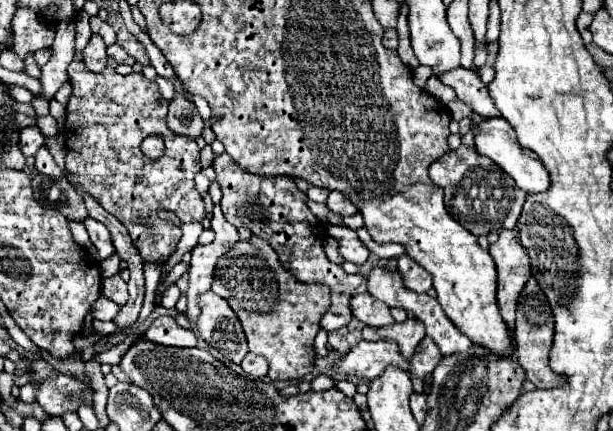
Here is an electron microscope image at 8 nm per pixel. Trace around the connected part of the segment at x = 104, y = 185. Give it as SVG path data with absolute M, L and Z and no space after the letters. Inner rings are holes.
M73 60L67 68L73 94L67 104L67 118L65 118L65 148L67 148L67 170L75 182L83 184L83 188L97 198L97 202L113 214L123 226L129 230L133 244L137 246L143 262L165 262L171 252L175 252L177 242L181 240L181 228L167 224L157 218L157 208L167 208L177 212L181 222L201 222L205 218L205 206L195 190L193 178L201 170L199 164L199 146L191 138L179 138L167 130L165 116L169 102L159 94L157 84L149 82L143 74L131 72L121 76L115 68L107 66L103 72L91 72L85 68L83 62ZM159 134L165 140L165 156L159 160L149 160L141 152L141 140L145 136Z

